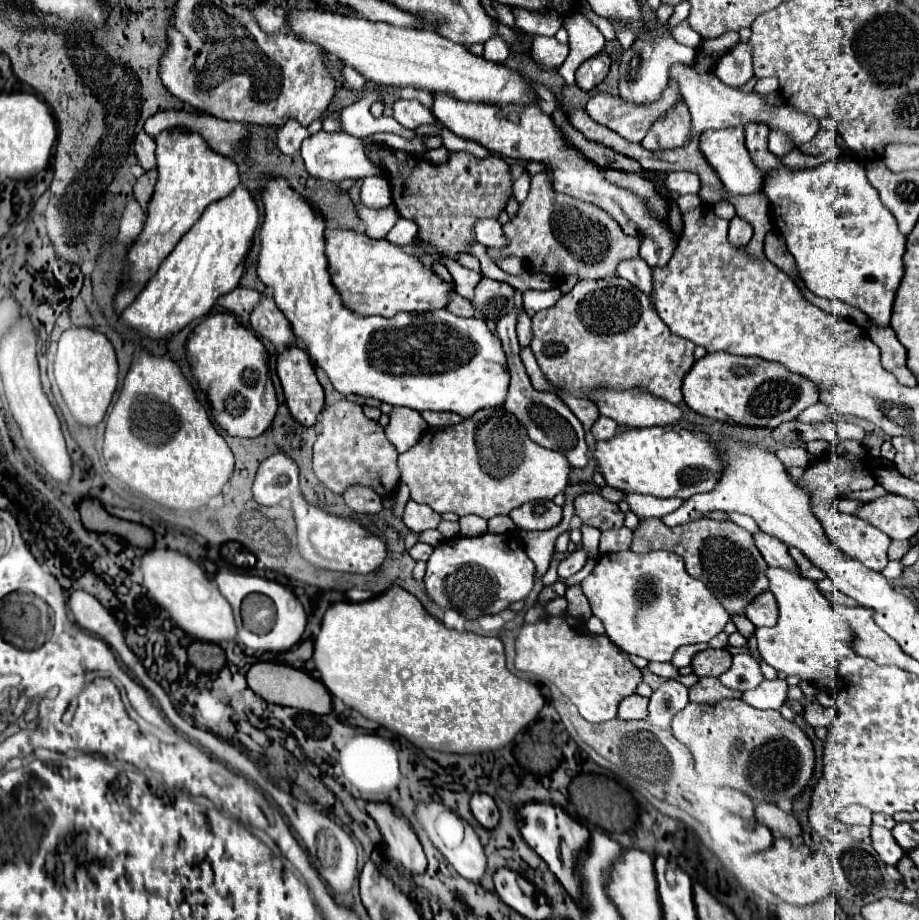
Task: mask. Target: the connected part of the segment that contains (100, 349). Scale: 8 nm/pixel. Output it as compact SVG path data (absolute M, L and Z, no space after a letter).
M89 328L65 330L59 338L55 380L73 418L83 426L97 426L111 404L119 380L119 364L111 342L101 332Z

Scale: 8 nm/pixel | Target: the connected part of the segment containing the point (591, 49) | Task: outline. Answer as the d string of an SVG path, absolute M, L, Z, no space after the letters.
M575 12L569 14L563 20L563 28L569 32L569 56L567 60L561 64L559 74L563 76L567 86L575 84L575 70L579 68L579 64L583 64L587 58L593 58L601 52L605 38L599 32L599 28L595 28L583 14Z

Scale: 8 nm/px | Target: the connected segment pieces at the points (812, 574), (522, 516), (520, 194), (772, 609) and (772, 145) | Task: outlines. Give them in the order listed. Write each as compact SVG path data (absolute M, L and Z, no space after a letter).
M789 548L789 554L791 554L793 560L797 562L797 566L799 566L799 570L801 570L801 576L805 576L805 578L809 578L809 580L813 580L813 582L825 578L825 574L823 574L817 566L813 566L813 564L805 558L805 554L801 554L801 550Z
M533 500L517 506L509 516L521 530L543 532L561 522L561 506L553 504L553 500Z
M525 170L515 182L513 182L513 196L517 198L517 202L523 202L527 198L527 192L529 192L529 182L531 182L531 176L529 172Z
M771 592L761 594L759 598L753 600L753 604L747 608L745 614L757 628L759 626L775 626L779 612L777 612L777 600Z
M771 130L769 132L769 150L777 156L777 158L783 158L787 152L793 150L793 144L789 142L789 138L779 130Z

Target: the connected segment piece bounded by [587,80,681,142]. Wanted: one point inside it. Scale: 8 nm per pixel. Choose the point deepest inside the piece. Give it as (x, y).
(632, 122)

